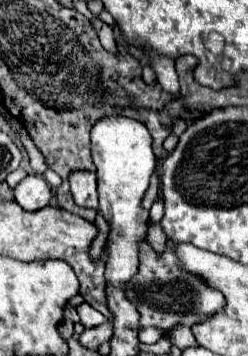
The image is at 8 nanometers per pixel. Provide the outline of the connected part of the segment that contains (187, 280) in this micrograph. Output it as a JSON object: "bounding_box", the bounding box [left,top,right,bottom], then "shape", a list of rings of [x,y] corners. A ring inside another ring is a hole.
{"bounding_box":[125,240,225,336],"shape":[[[149,240],[141,242],[141,266],[137,274],[129,280],[129,286],[125,286],[125,296],[137,306],[137,312],[141,314],[141,328],[155,326],[165,336],[175,326],[187,326],[191,328],[197,322],[205,322],[205,318],[211,318],[213,314],[221,312],[225,308],[225,296],[211,286],[205,286],[197,274],[189,274],[181,270],[181,262],[177,262],[175,254],[175,242],[167,240],[165,250],[157,254]]]}

